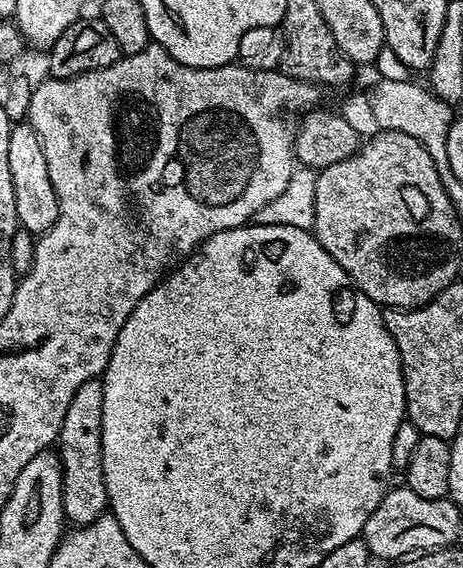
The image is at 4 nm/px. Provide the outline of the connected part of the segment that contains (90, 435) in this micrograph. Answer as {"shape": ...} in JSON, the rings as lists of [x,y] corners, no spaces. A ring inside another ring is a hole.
{"shape":[[[101,377],[88,380],[76,388],[76,396],[72,396],[72,404],[68,404],[68,412],[64,415],[64,424],[58,433],[56,453],[62,460],[62,503],[67,519],[75,527],[87,526],[107,513],[106,485],[104,484],[104,468],[102,467],[102,421],[104,420],[104,388]]]}

